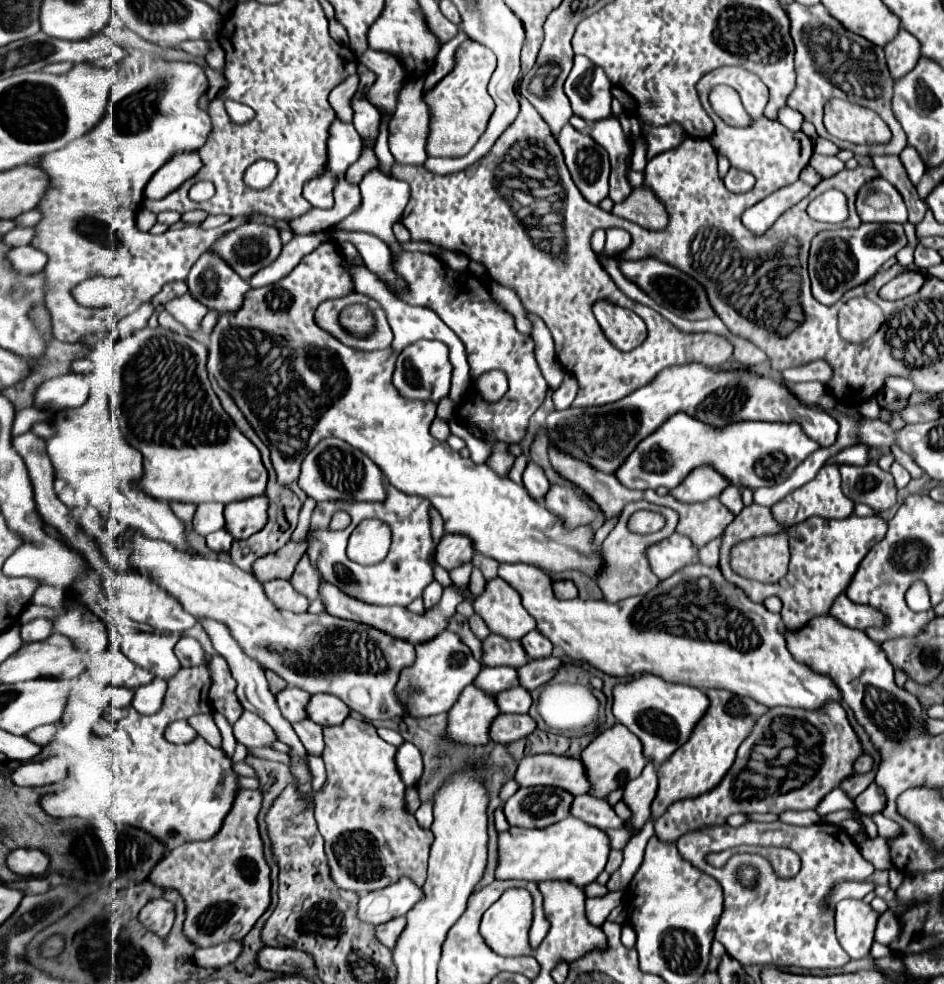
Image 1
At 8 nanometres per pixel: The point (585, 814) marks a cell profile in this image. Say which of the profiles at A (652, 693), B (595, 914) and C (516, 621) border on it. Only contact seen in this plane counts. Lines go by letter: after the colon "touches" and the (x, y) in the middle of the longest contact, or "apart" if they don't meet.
A: apart
B: apart
C: apart

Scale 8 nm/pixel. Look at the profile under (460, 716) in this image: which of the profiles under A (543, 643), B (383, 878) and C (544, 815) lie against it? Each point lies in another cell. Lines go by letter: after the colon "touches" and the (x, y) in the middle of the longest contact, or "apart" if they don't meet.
A: apart
B: apart
C: apart

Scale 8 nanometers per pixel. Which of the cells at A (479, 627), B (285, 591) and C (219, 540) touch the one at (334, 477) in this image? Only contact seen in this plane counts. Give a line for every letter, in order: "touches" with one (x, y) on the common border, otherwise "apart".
A: apart
B: apart
C: apart

